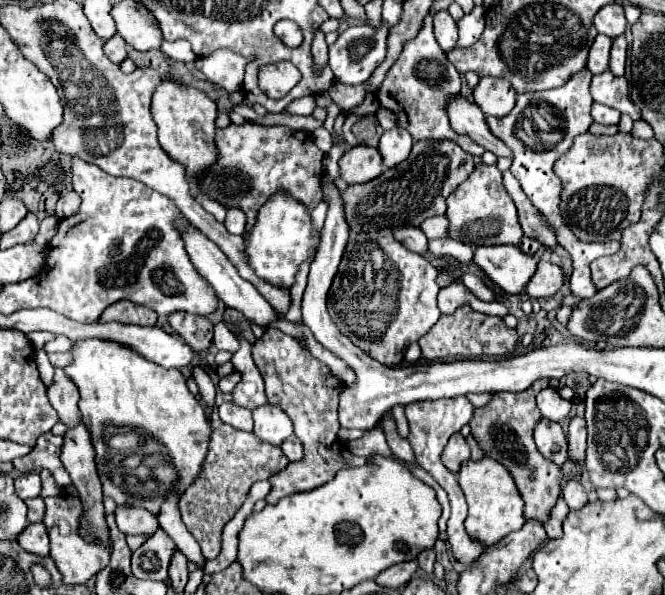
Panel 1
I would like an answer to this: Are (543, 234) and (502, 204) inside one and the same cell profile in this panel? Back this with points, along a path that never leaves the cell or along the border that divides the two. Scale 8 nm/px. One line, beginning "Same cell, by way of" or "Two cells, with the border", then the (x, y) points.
Two cells, with the border (503, 174), (503, 186), (517, 207), (518, 219), (524, 236)

